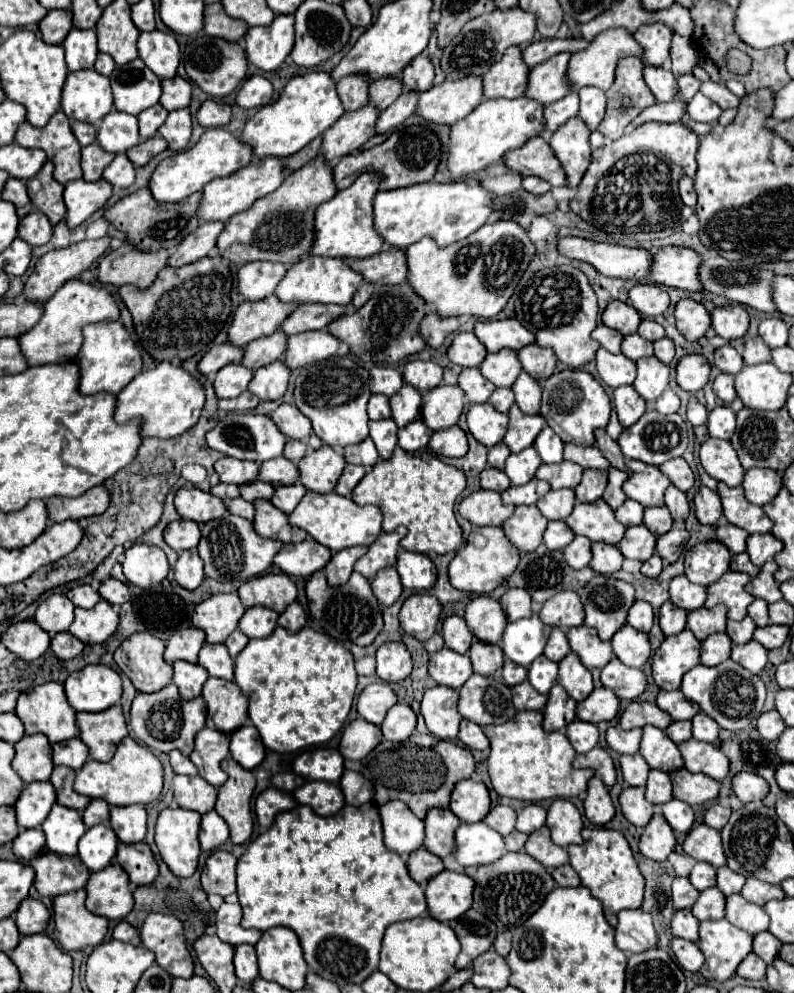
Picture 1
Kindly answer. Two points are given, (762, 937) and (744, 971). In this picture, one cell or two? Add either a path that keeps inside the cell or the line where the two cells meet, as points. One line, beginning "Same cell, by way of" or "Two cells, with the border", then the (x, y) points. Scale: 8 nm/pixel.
Two cells, with the border (752, 951), (757, 956), (759, 956), (759, 958), (761, 958), (761, 960), (763, 960), (765, 964), (768, 965)

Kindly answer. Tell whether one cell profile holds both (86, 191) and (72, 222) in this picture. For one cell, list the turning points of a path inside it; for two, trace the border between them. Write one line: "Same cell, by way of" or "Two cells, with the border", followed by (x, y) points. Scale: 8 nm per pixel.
Same cell, by way of (84, 207)

